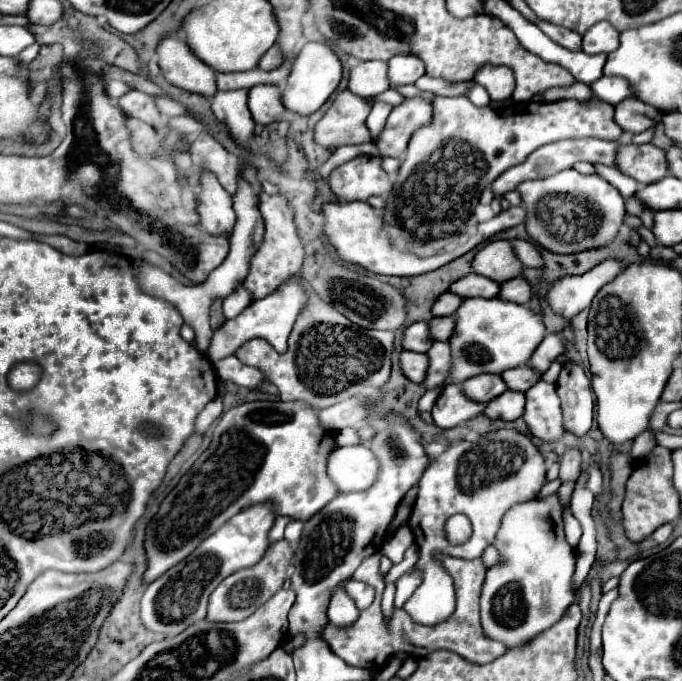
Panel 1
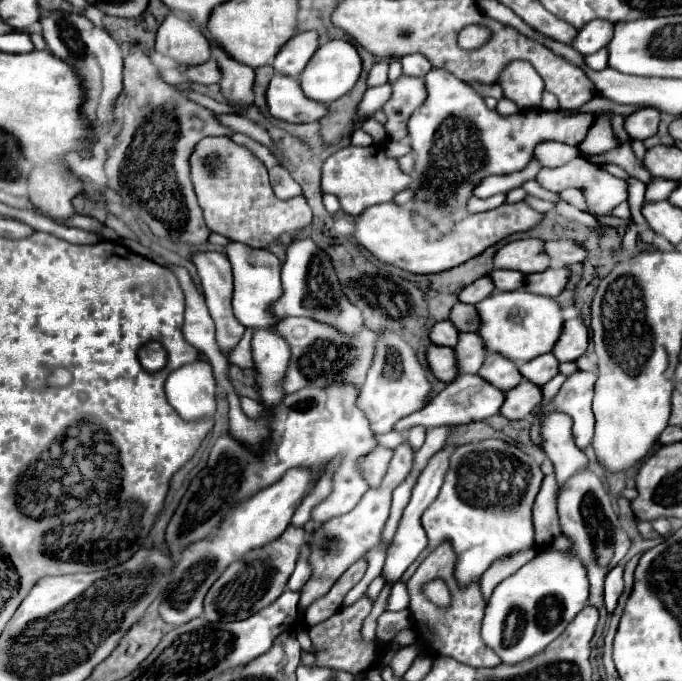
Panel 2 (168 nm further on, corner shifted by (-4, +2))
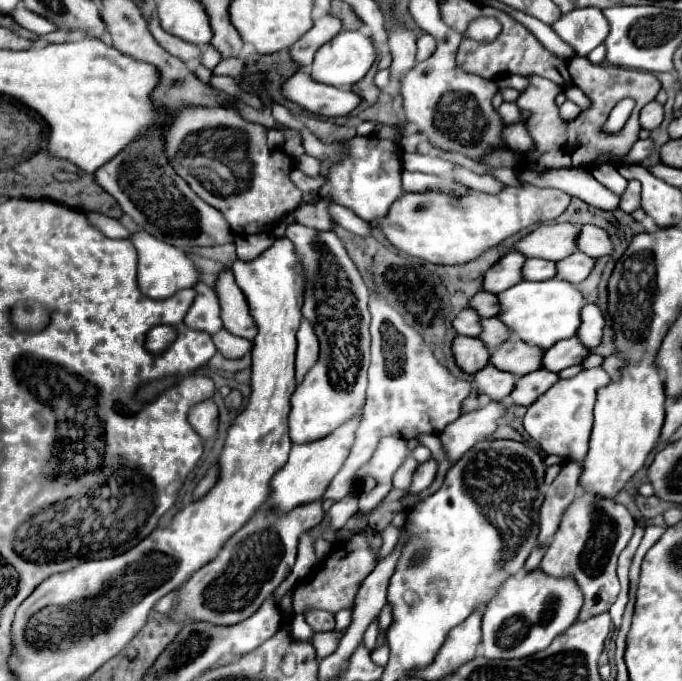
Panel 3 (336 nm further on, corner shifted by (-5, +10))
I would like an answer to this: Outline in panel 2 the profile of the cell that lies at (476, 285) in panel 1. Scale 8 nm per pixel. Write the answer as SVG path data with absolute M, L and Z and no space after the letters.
M492 270L490 278L496 290L518 290L524 282L524 274L514 272L514 270Z

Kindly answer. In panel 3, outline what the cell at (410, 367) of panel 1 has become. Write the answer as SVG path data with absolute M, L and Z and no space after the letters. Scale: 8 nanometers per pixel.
M457 336L453 342L453 354L457 366L467 374L475 374L483 370L489 364L489 356L491 356L489 348L479 338L471 338L471 336Z

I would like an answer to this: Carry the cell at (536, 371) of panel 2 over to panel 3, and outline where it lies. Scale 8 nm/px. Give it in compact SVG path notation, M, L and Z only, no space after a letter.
M577 336L567 338L567 340L559 340L557 344L553 344L545 356L543 356L543 368L551 370L551 372L561 372L563 368L569 368L573 364L581 364L587 356L589 356L591 348L587 348Z

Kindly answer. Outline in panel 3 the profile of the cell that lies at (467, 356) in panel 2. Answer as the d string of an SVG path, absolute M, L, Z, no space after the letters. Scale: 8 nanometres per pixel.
M493 316L493 318L483 318L481 324L483 324L483 336L479 336L479 338L481 338L491 350L511 338L509 326L505 326L497 316Z

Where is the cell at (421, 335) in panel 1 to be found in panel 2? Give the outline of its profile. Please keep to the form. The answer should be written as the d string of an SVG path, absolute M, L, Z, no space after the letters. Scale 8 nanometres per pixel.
M442 320L430 328L428 336L436 346L454 346L454 340L458 340L458 330L448 320Z

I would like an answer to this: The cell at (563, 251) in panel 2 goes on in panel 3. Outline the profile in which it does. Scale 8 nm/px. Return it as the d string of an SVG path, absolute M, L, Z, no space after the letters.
M587 224L587 226L581 226L577 248L579 248L579 252L585 252L587 256L601 258L601 256L609 256L613 252L613 242L603 228Z

